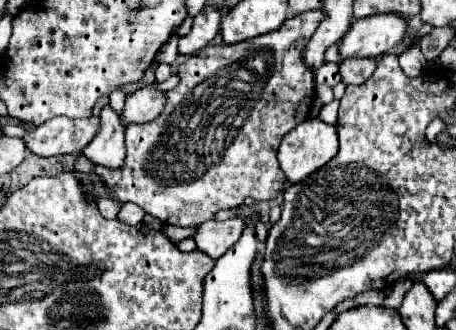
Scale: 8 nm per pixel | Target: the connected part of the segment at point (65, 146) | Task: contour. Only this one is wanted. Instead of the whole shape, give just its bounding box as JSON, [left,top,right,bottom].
[25,116,101,156]

